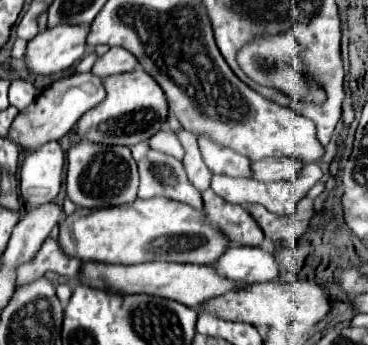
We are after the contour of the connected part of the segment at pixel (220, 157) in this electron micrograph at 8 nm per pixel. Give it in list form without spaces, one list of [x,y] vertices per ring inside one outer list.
[[[204,136],[198,138],[198,144],[200,144],[202,158],[212,174],[250,178],[250,160],[246,156],[240,156],[220,144],[214,144]]]

